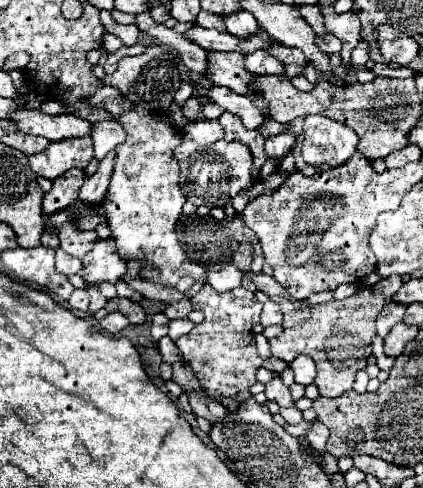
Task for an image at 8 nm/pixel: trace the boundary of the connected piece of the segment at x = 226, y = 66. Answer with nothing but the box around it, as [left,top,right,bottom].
[205,53,269,117]

